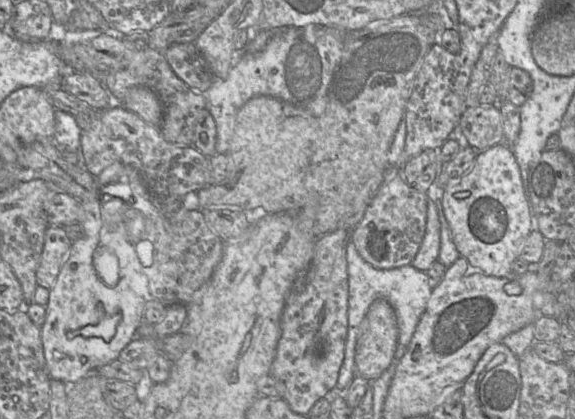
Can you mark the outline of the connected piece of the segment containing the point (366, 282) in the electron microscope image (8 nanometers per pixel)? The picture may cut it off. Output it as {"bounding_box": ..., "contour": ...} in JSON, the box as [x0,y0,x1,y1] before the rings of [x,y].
{"bounding_box":[335,241,432,391],"contour":[[[349,241],[346,246],[347,274],[348,274],[348,333],[345,353],[335,388],[343,391],[348,387],[355,375],[355,345],[358,327],[366,315],[369,306],[376,299],[385,299],[393,308],[397,320],[398,342],[395,351],[395,362],[401,359],[412,338],[413,332],[425,311],[432,289],[428,284],[425,272],[415,267],[405,265],[392,269],[377,269],[367,263],[357,252],[355,245]]]}

